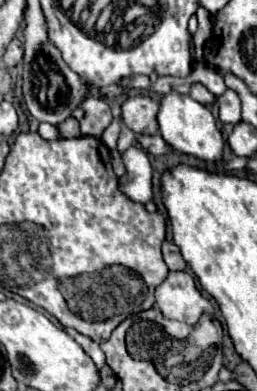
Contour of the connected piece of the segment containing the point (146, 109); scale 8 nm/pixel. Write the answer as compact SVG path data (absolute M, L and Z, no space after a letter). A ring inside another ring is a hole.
M132 96L122 104L122 122L130 130L134 130L136 136L156 134L158 110L160 110L160 102L152 100L150 96Z

